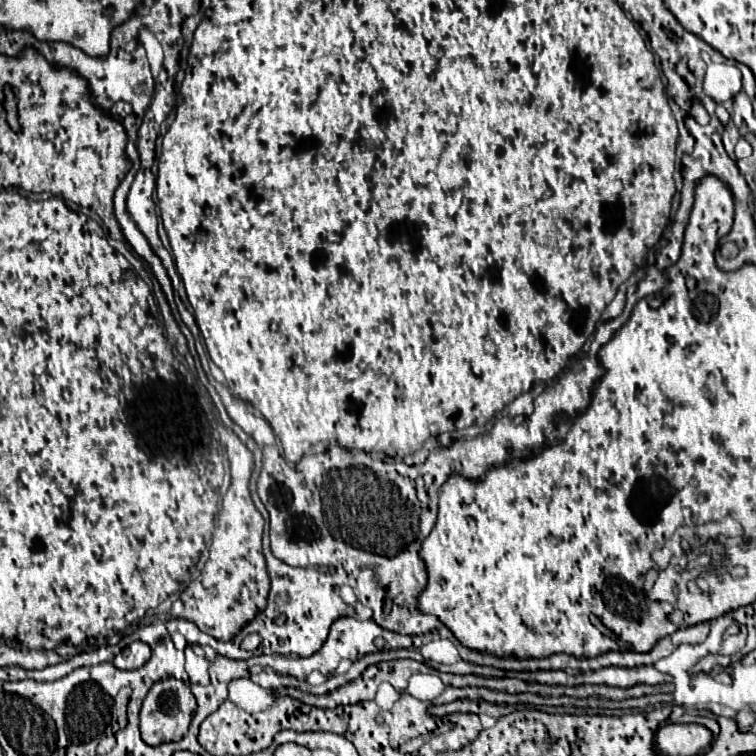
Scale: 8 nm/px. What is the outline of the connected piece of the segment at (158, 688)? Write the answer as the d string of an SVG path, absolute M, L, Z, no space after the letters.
M163 679L163 681L157 681L145 701L143 701L143 707L141 707L141 721L139 721L139 729L141 729L141 739L155 747L155 745L161 745L161 743L169 743L169 741L179 741L185 733L187 733L187 727L191 723L191 717L197 709L197 703L195 703L195 697L191 695L191 689L179 681L179 679Z

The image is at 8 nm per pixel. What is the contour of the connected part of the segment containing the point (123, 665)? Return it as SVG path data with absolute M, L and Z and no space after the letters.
M133 641L133 643L131 643L129 647L125 647L119 655L115 655L113 665L115 665L117 669L127 669L127 671L131 671L131 669L143 667L149 657L151 657L149 645L143 643L143 641Z

